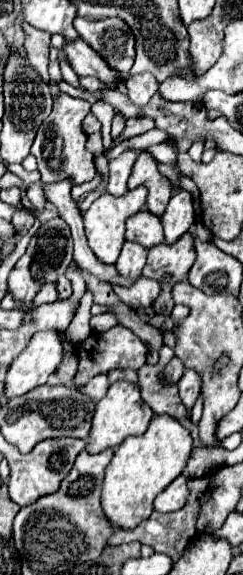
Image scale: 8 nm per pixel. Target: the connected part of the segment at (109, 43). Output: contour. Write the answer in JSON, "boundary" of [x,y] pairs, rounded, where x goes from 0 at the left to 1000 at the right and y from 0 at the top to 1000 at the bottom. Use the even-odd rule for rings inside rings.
{"boundary":[[[309,31],[309,52],[325,63],[498,132],[547,115],[556,104],[556,63],[498,31],[432,31],[374,38]]]}

